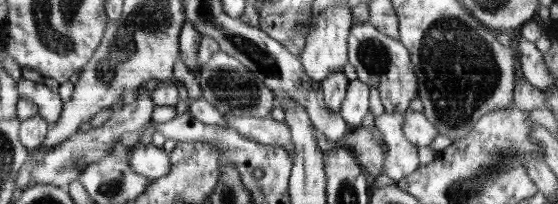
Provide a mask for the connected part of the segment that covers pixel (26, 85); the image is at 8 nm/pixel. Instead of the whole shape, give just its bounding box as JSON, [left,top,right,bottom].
[17,79,63,126]

